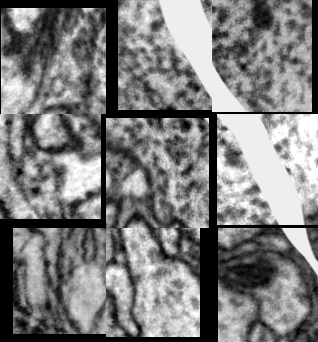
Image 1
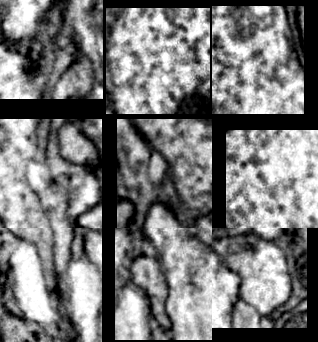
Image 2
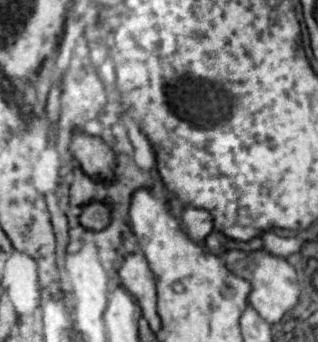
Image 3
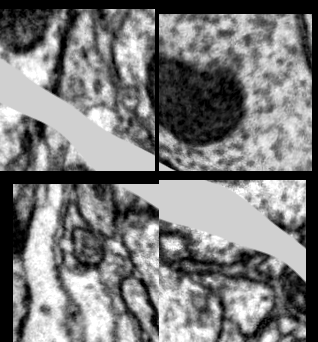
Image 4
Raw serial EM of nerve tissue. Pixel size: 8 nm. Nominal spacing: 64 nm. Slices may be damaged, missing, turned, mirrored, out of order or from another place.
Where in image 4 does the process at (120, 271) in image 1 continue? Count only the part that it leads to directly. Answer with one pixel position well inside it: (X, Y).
(135, 294)

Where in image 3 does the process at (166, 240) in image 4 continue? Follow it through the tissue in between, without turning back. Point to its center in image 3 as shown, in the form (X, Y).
(199, 224)

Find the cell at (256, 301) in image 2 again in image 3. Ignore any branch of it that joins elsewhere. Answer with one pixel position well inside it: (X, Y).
(275, 289)

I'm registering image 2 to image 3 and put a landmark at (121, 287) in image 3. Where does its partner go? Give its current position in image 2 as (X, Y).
(129, 284)

